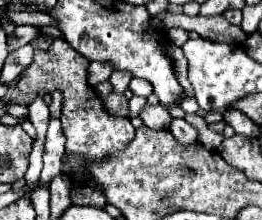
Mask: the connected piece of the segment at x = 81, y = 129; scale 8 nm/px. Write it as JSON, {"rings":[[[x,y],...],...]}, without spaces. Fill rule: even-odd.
{"rings":[[[55,38],[51,48],[47,52],[35,50],[33,64],[23,72],[23,76],[17,80],[19,90],[29,92],[53,92],[55,88],[63,90],[63,132],[67,134],[67,154],[79,154],[83,160],[89,162],[89,158],[97,160],[107,154],[123,150],[135,136],[135,128],[131,126],[129,118],[115,118],[109,116],[95,90],[87,84],[87,68],[89,62],[83,58],[77,50],[67,46],[65,40]]]}

